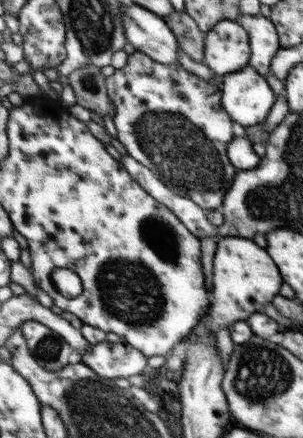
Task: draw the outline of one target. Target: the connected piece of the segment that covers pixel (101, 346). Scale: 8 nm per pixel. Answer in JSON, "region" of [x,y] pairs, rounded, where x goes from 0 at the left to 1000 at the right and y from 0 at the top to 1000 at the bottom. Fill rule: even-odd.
{"region":[[[350,776],[290,788],[267,811],[267,826],[320,849],[333,861],[386,865],[389,861],[439,861],[485,842],[485,817],[442,792],[393,783],[360,783]]]}

